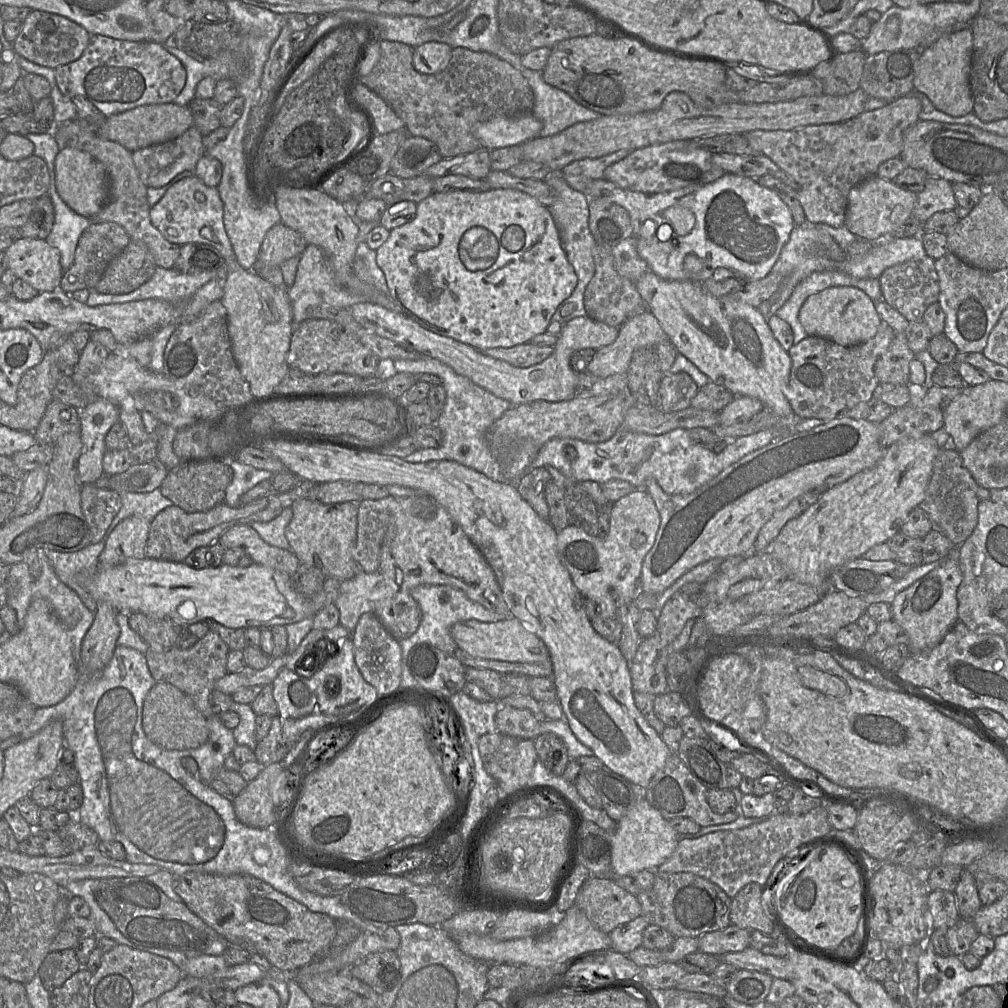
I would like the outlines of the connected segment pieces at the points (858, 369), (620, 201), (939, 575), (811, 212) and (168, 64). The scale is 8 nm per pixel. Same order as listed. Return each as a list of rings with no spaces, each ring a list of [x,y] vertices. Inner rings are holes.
[[[881,320],[875,336],[857,345],[841,346],[817,336],[809,336],[793,344],[788,350],[792,364],[786,398],[793,409],[795,419],[829,421],[845,417],[842,411],[870,400],[879,384],[874,365],[886,352],[894,336],[894,329]]]
[[[725,173],[716,181],[702,187],[686,187],[657,194],[627,190],[610,181],[598,179],[588,184],[585,195],[589,198],[607,198],[626,209],[633,228],[632,236],[636,238],[637,254],[648,264],[653,273],[670,281],[702,283],[709,279],[717,268],[730,269],[749,281],[763,279],[772,271],[772,267],[778,261],[780,253],[795,227],[790,209],[775,192],[761,186],[755,179],[731,173]],[[672,206],[687,208],[694,214],[695,226],[688,235],[679,236],[672,231],[669,240],[661,241],[657,237],[657,232],[650,236],[647,236],[646,232],[643,234],[643,225],[647,220],[653,221],[656,229],[662,224],[667,224],[668,220],[665,218],[664,212]],[[689,254],[694,254],[702,260],[703,269],[700,273],[692,274],[685,270],[684,260]]]
[[[955,546],[948,556],[939,560],[944,560],[939,567],[933,569],[911,586],[898,593],[891,604],[892,619],[899,624],[909,636],[908,648],[910,654],[920,654],[937,646],[957,621],[959,621],[957,590],[963,580],[963,574],[959,565],[959,547]]]
[[[915,91],[879,109],[864,111],[844,122],[798,127],[792,130],[754,130],[745,134],[745,137],[757,153],[767,156],[796,181],[797,198],[807,222],[825,223],[837,228],[845,224],[850,190],[865,179],[877,175],[881,163],[901,156],[905,134],[919,121],[921,109],[921,100]]]
[[[97,34],[91,35],[89,44],[80,58],[57,67],[54,69],[54,75],[56,84],[64,96],[69,99],[83,97],[106,117],[142,105],[174,102],[186,82],[186,71],[181,61],[169,53],[163,44],[154,41],[118,40]]]

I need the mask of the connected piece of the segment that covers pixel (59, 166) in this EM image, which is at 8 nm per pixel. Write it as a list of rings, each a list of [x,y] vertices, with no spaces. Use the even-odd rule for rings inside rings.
[[[76,148],[61,149],[55,159],[56,190],[77,214],[93,219],[108,200],[108,174],[101,163]]]

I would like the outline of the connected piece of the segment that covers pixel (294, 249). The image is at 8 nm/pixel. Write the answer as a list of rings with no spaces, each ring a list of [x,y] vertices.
[[[278,223],[267,231],[254,270],[259,273],[262,267],[280,266],[284,261],[300,256],[306,246],[307,242],[299,232]]]

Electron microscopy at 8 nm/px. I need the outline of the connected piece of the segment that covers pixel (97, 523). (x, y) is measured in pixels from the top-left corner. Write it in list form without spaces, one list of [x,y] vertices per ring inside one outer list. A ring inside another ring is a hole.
[[[93,483],[83,485],[81,509],[91,532],[91,544],[101,541],[121,506],[122,498],[117,491]]]

